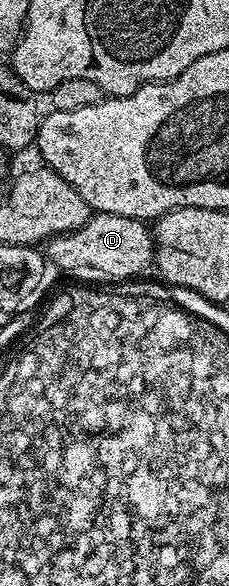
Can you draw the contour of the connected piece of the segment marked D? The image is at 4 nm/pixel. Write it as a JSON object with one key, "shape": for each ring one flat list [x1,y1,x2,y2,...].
{"shape":[[116,213,91,214,83,227,67,235,45,240,44,254,66,275,82,285,117,285,133,280,154,263,154,236,141,219,120,217]]}

